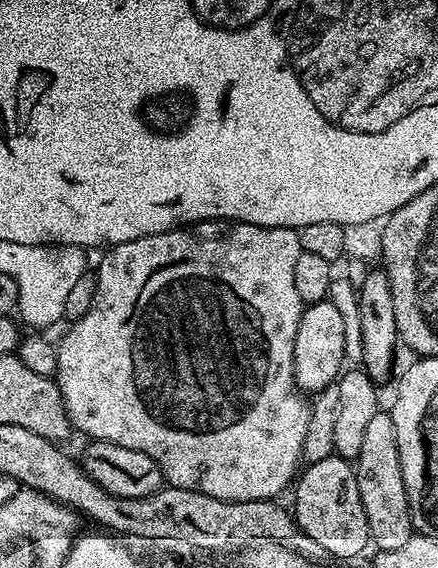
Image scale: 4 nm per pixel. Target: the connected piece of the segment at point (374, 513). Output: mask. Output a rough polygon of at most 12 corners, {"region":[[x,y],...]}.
{"region":[[379,409],[354,476],[378,551],[415,535],[396,425]]}

